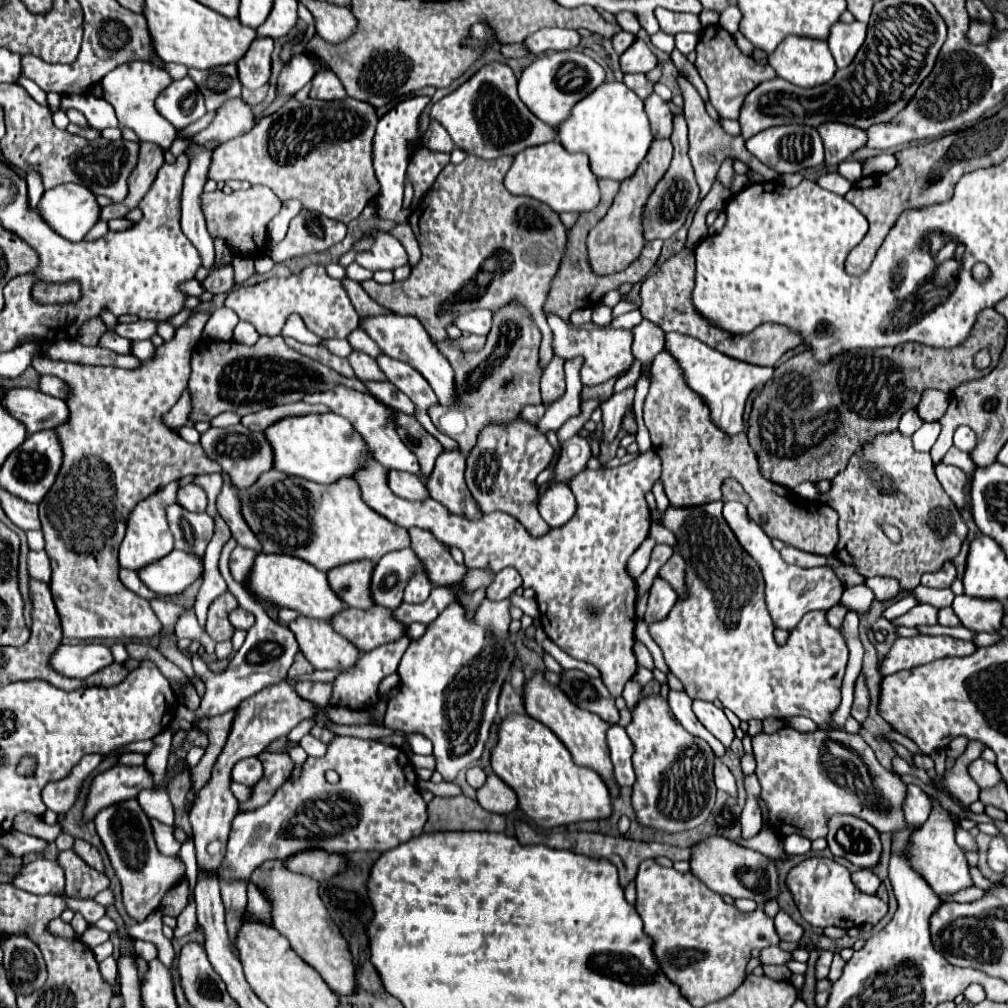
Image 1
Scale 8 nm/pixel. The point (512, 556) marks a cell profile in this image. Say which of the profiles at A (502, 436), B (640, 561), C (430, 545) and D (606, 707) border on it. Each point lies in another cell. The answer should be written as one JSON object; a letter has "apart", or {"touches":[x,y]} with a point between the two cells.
{"A":{"touches":[518,521]},"B":{"touches":[629,557]},"C":{"touches":[432,535]},"D":{"touches":[606,688]}}

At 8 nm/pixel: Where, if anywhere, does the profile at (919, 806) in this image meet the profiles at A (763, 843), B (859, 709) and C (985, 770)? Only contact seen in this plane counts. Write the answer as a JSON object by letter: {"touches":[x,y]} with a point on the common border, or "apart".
{"A":"apart","B":"apart","C":"apart"}

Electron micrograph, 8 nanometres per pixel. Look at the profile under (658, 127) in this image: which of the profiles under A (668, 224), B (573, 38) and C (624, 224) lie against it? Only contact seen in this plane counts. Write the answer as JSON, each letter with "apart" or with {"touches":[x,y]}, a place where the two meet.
{"A":{"touches":[672,125]},"B":"apart","C":{"touches":[662,137]}}

